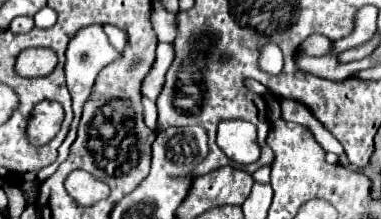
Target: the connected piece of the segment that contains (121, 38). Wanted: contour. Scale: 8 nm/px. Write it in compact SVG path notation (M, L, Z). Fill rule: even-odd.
M99 24L81 28L81 32L77 32L77 36L69 42L69 46L67 46L65 52L65 76L67 76L69 94L71 94L71 98L73 98L75 118L73 118L73 124L71 124L71 130L69 130L65 142L63 142L61 148L59 148L59 158L57 158L51 166L43 168L43 170L37 174L39 180L45 180L47 174L53 174L53 172L57 170L57 166L63 162L63 158L69 154L69 146L73 144L73 140L75 140L75 136L77 136L77 124L79 124L79 120L81 120L81 110L83 110L85 102L87 102L89 96L91 96L91 88L93 88L93 84L95 84L95 78L99 76L99 72L101 72L105 66L109 66L111 62L115 62L115 60L119 58L119 54L125 50L125 44L127 44L127 34L125 34L121 28L115 28L115 26L109 26L109 24L105 26L105 32L103 26ZM109 42L111 42L113 46L111 46Z

